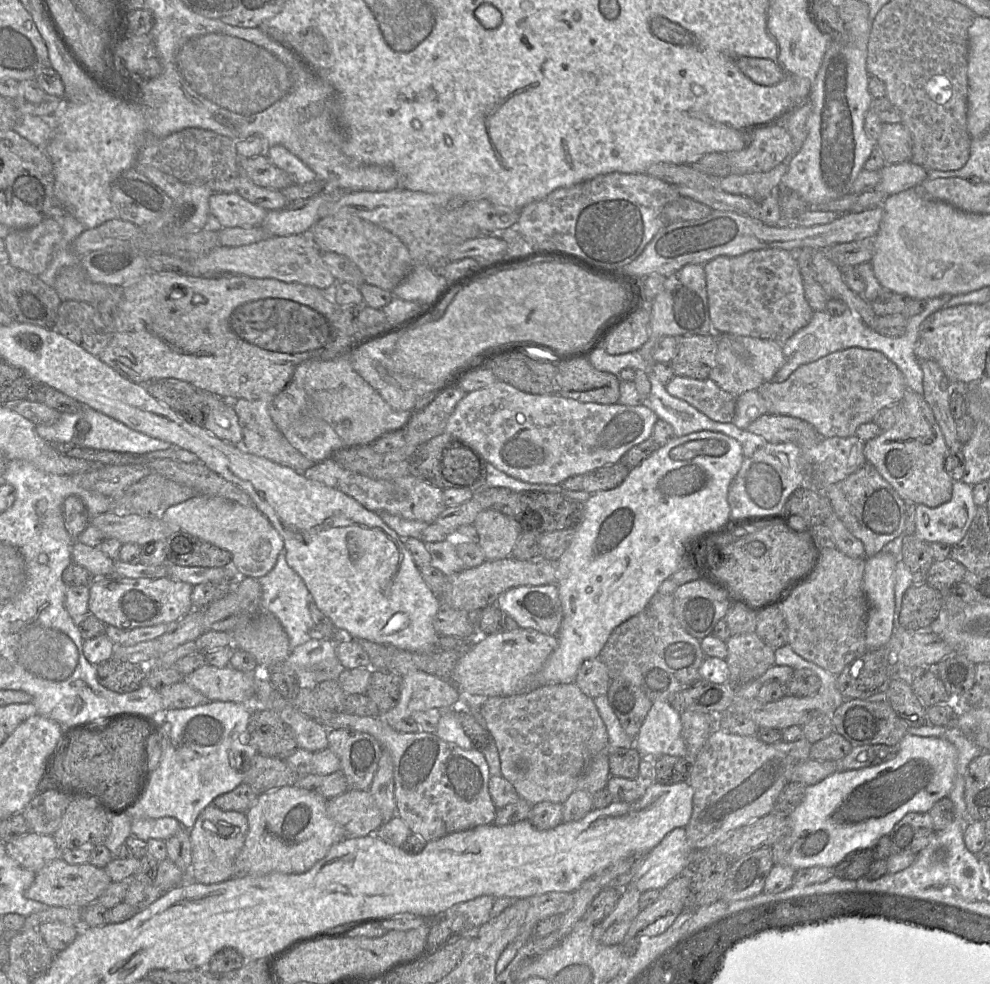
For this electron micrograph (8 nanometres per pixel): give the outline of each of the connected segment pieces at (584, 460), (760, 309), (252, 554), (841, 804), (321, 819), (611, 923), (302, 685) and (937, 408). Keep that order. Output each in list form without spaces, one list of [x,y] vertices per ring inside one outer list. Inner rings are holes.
[[[497,380],[493,384],[483,389],[466,393],[464,398],[457,404],[450,415],[445,432],[467,443],[475,449],[487,463],[492,464],[497,469],[518,480],[534,484],[561,484],[567,478],[587,474],[608,464],[618,462],[631,448],[646,441],[652,436],[654,425],[658,421],[657,415],[647,406],[629,406],[621,403],[599,404],[592,402],[579,402],[574,399],[564,398],[559,395],[538,395],[530,394],[513,387],[503,381]]]
[[[777,248],[751,250],[742,255],[717,257],[704,264],[709,317],[715,335],[772,340],[783,345],[806,327],[813,311],[805,299],[803,280],[791,251]]]
[[[196,495],[168,507],[161,518],[173,529],[186,531],[232,555],[232,564],[240,577],[261,578],[275,566],[284,550],[284,541],[267,517],[255,506],[243,506],[221,498]]]
[[[906,734],[897,745],[898,752],[895,757],[881,764],[850,770],[846,772],[835,772],[815,785],[807,786],[800,804],[788,815],[788,833],[778,842],[771,846],[774,864],[784,864],[791,866],[795,870],[814,866],[835,867],[845,856],[856,850],[870,849],[871,846],[882,836],[889,835],[895,825],[908,813],[928,813],[932,807],[941,799],[949,797],[955,777],[958,751],[956,747],[943,736],[938,737],[918,737]]]
[[[285,786],[259,794],[254,805],[246,812],[248,832],[244,846],[235,863],[235,877],[259,876],[274,872],[301,874],[322,859],[329,849],[344,837],[342,828],[326,813],[327,800],[309,790],[296,786]]]
[[[632,882],[621,889],[614,909],[601,922],[594,925],[593,938],[603,945],[620,944],[641,910],[641,894]]]
[[[310,639],[292,649],[284,663],[287,673],[296,678],[300,689],[314,693],[316,686],[326,680],[337,680],[345,668],[337,658],[337,642],[331,639]]]
[[[933,359],[919,361],[919,364],[923,371],[923,398],[932,410],[950,451],[951,456],[945,466],[947,472],[950,472],[955,466],[964,465],[961,452],[963,445],[958,438],[956,421],[949,407],[951,382]]]

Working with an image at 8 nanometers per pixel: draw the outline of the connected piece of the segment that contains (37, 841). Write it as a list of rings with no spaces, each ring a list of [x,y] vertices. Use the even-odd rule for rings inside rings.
[[[27,832],[7,843],[8,855],[24,868],[37,873],[46,864],[60,857],[60,849],[52,835]]]

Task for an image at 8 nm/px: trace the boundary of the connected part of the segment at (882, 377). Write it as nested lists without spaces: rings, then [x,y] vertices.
[[[853,347],[801,365],[784,382],[764,382],[757,392],[769,415],[803,420],[813,426],[821,438],[830,438],[853,436],[859,426],[872,422],[879,411],[899,403],[906,390],[904,375],[885,355],[878,351]]]

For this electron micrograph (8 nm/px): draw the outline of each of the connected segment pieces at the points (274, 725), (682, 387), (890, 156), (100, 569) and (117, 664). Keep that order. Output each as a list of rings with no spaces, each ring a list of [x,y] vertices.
[[[257,708],[249,719],[248,743],[260,755],[281,759],[298,749],[290,727],[265,708]]]
[[[674,376],[665,389],[672,397],[681,399],[706,415],[712,421],[732,423],[736,398],[721,390],[712,380],[696,380]]]
[[[901,123],[883,124],[876,145],[883,154],[886,165],[910,161],[913,141],[909,130]]]
[[[81,542],[75,543],[72,562],[86,568],[95,579],[117,578],[114,572],[115,561],[106,556],[99,547],[91,547]]]
[[[110,660],[96,665],[97,680],[105,688],[128,693],[148,685],[147,666],[126,660]]]

